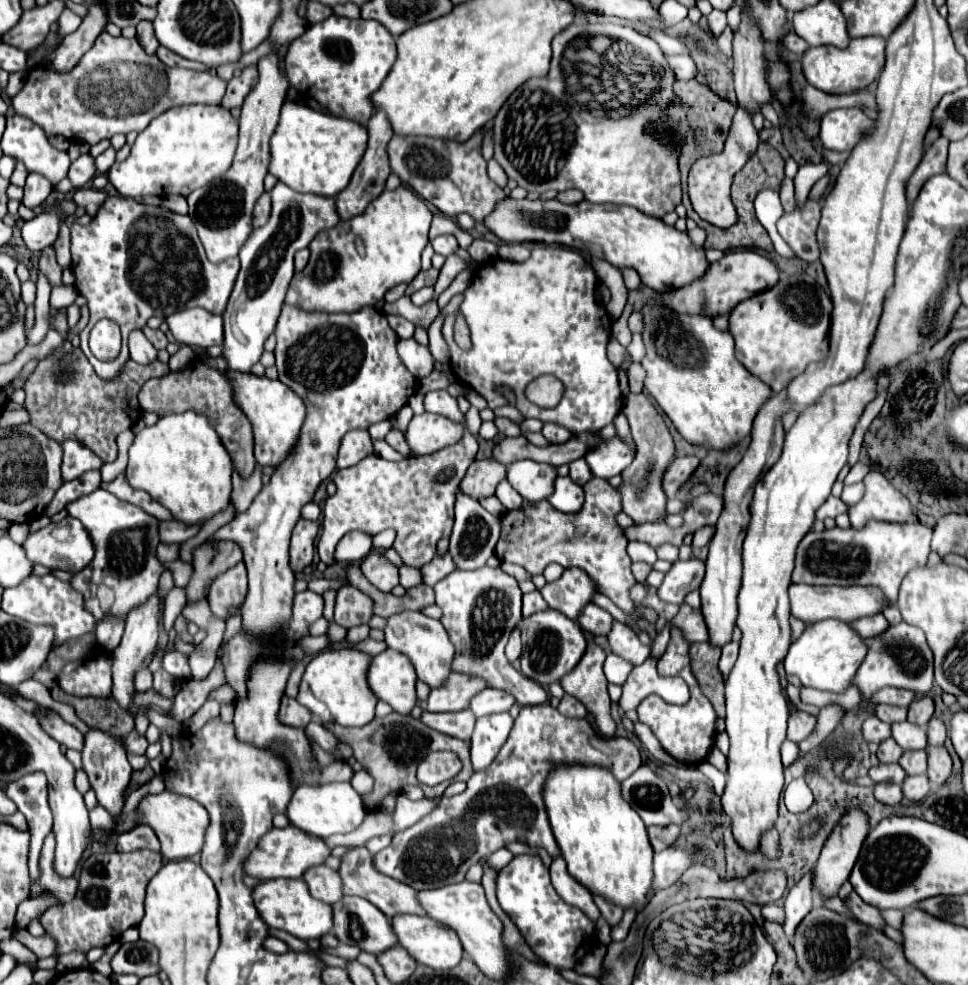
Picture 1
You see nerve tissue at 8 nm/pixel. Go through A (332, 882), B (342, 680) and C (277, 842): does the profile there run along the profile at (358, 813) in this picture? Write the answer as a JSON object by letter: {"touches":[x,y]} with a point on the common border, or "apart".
{"A":"apart","B":"apart","C":{"touches":[306,831]}}

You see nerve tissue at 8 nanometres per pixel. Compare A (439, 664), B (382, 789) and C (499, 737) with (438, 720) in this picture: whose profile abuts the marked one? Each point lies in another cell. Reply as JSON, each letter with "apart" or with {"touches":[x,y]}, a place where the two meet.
{"A":"apart","B":{"touches":[442,733]},"C":{"touches":[473,729]}}

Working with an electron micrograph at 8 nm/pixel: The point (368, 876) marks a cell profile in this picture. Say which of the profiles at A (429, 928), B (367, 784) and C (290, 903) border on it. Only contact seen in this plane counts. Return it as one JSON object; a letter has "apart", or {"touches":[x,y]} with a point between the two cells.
{"A":{"touches":[409,914]},"B":"apart","C":"apart"}

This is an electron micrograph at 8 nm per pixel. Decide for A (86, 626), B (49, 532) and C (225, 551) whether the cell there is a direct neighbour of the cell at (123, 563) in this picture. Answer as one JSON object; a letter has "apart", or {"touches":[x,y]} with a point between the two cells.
{"A":{"touches":[84,600]},"B":{"touches":[91,539]},"C":{"touches":[191,574]}}

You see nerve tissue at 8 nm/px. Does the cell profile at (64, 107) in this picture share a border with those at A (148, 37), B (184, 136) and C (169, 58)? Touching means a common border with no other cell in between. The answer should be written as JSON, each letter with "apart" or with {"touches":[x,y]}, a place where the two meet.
{"A":{"touches":[143,48]},"B":{"touches":[174,107]},"C":{"touches":[177,66]}}

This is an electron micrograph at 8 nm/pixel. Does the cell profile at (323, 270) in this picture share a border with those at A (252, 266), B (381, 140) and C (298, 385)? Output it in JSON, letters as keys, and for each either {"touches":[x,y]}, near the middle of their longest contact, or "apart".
{"A":{"touches":[321,230]},"B":{"touches":[365,210]},"C":{"touches":[327,311]}}

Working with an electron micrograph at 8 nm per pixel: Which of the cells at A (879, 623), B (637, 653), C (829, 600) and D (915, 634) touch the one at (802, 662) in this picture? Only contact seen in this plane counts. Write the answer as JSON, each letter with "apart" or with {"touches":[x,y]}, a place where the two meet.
{"A":{"touches":[854,631]},"B":"apart","C":{"touches":[829,618]},"D":{"touches":[862,660]}}

